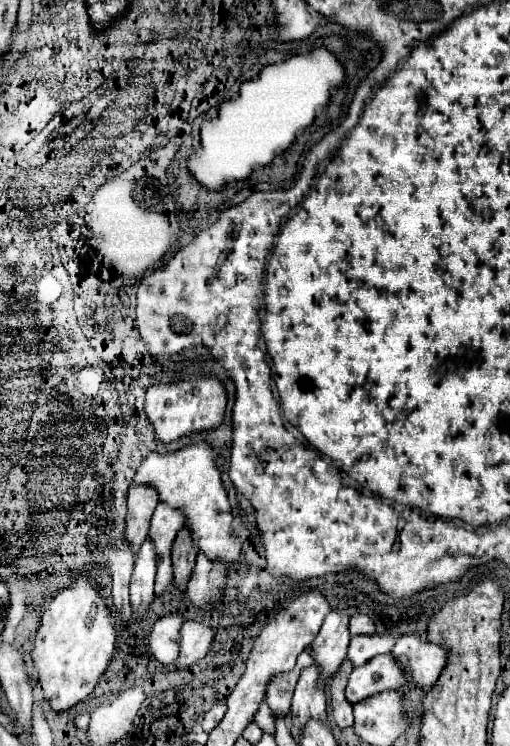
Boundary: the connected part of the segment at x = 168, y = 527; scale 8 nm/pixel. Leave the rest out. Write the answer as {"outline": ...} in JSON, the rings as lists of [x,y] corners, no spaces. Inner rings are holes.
{"outline":[[[158,504],[148,538],[156,546],[156,562],[158,562],[158,572],[156,572],[156,588],[154,594],[160,596],[166,592],[166,588],[172,584],[172,562],[170,562],[170,550],[176,534],[184,528],[184,518],[182,512],[174,512],[174,508],[166,508],[166,504]]]}

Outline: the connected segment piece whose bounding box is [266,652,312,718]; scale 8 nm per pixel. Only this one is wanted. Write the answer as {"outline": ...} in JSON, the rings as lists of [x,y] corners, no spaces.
{"outline":[[[302,652],[298,656],[298,662],[294,666],[292,672],[286,672],[286,676],[278,676],[278,680],[272,680],[270,682],[270,688],[268,688],[268,694],[266,694],[266,702],[268,706],[272,708],[272,712],[278,716],[278,718],[286,718],[288,712],[290,712],[290,704],[292,704],[292,692],[294,692],[294,686],[298,682],[298,676],[304,668],[308,668],[312,662],[312,656],[308,652]]]}

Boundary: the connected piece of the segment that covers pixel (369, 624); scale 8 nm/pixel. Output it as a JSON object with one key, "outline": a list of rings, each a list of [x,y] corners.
{"outline":[[[356,614],[350,618],[350,632],[352,634],[376,634],[376,626],[368,616]]]}

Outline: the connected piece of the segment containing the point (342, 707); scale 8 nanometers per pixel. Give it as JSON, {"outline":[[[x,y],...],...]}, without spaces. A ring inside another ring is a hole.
{"outline":[[[346,660],[342,664],[342,668],[336,672],[336,676],[330,682],[330,704],[332,704],[332,716],[338,728],[348,728],[354,724],[354,716],[352,716],[352,704],[346,700],[344,696],[344,688],[346,688],[346,680],[350,676],[352,668],[350,662]]]}

